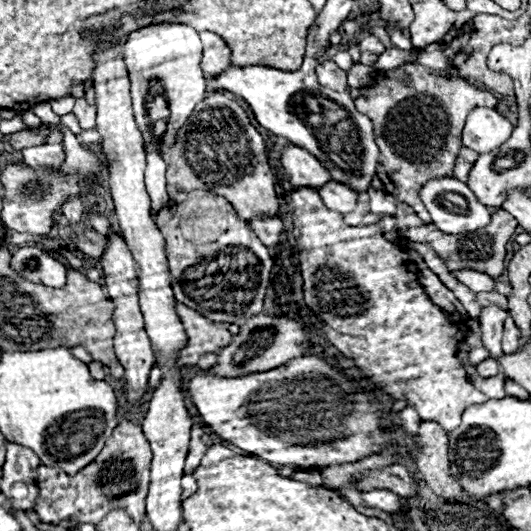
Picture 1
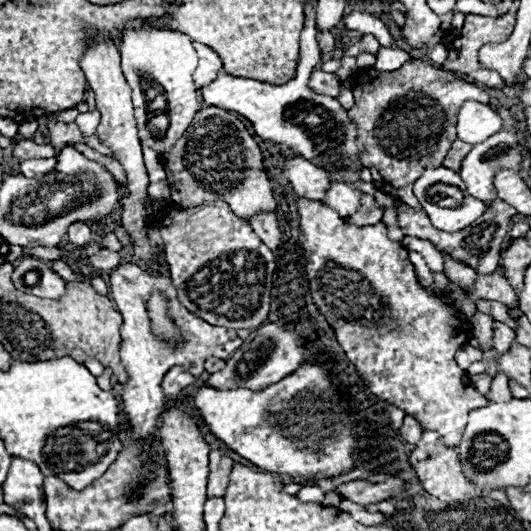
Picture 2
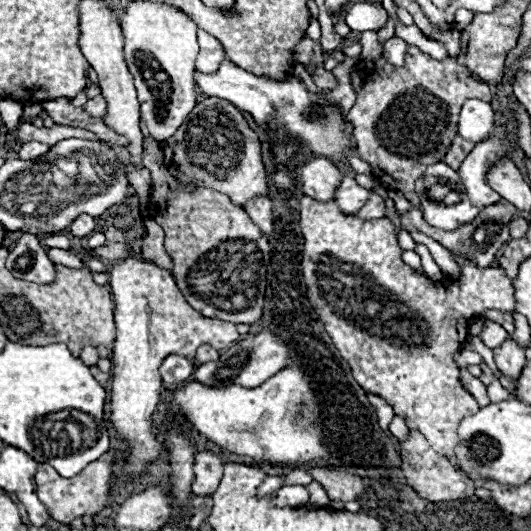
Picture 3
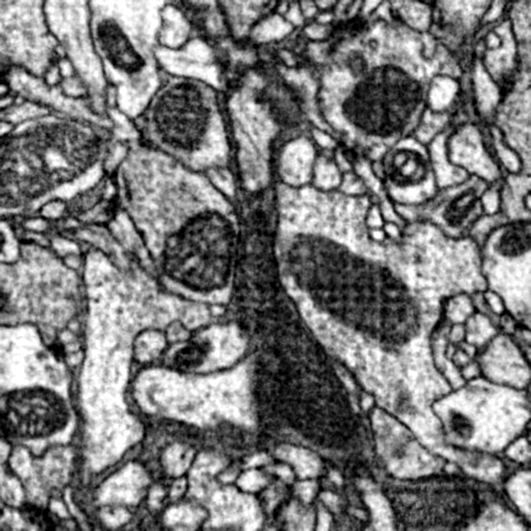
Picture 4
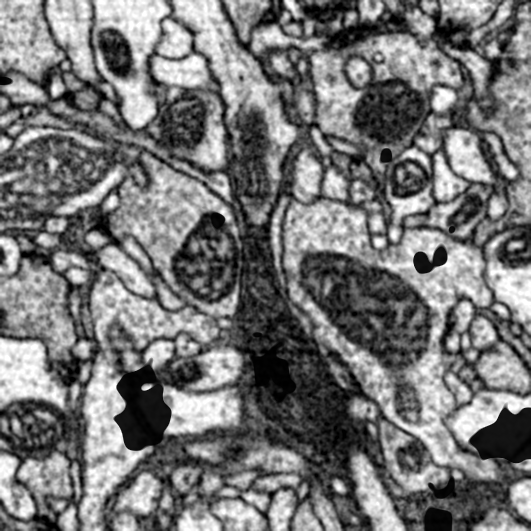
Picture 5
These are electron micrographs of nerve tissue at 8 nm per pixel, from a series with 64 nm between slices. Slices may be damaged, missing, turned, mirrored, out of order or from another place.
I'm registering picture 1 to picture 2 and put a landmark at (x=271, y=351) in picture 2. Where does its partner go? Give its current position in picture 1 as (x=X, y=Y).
(x=261, y=348)

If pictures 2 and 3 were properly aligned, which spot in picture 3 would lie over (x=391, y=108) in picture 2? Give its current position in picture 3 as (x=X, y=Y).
(x=393, y=105)

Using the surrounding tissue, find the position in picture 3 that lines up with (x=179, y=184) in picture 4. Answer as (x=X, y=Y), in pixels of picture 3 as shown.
(x=209, y=205)

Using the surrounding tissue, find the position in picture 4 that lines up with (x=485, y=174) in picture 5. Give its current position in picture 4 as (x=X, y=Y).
(x=480, y=165)

